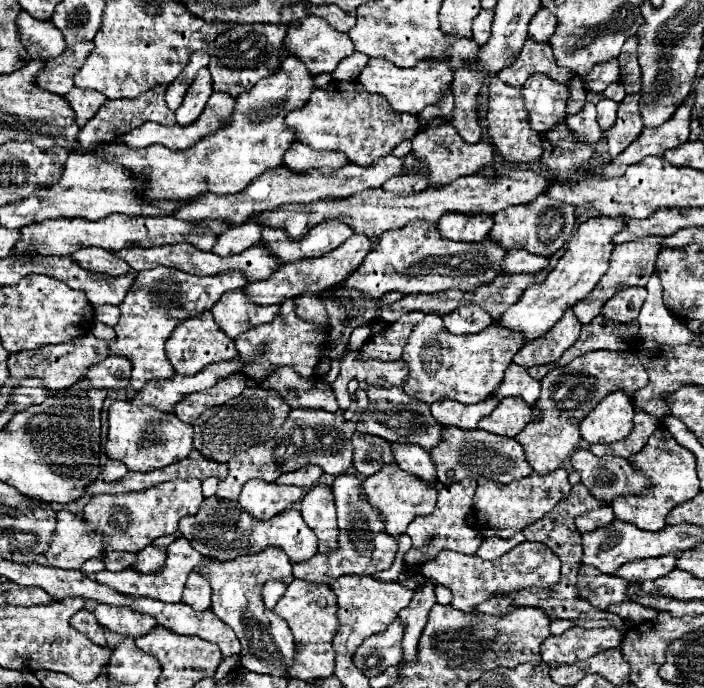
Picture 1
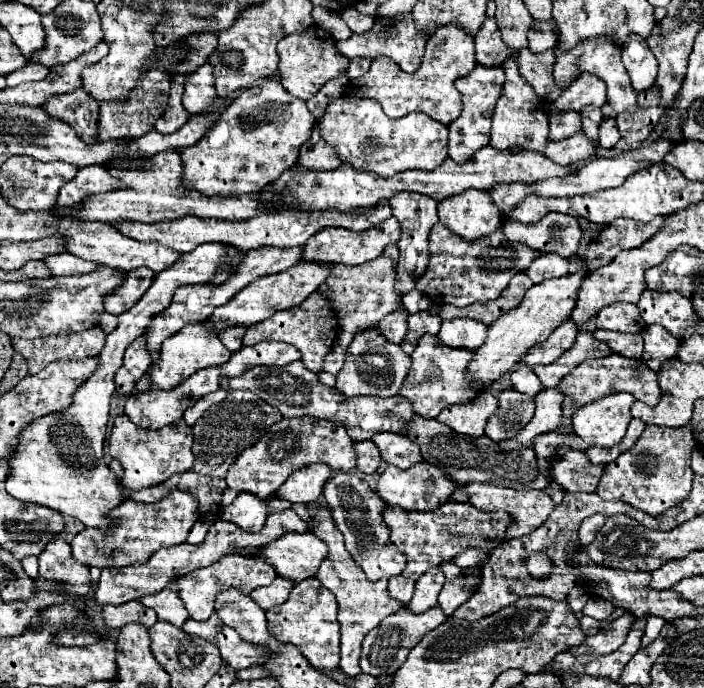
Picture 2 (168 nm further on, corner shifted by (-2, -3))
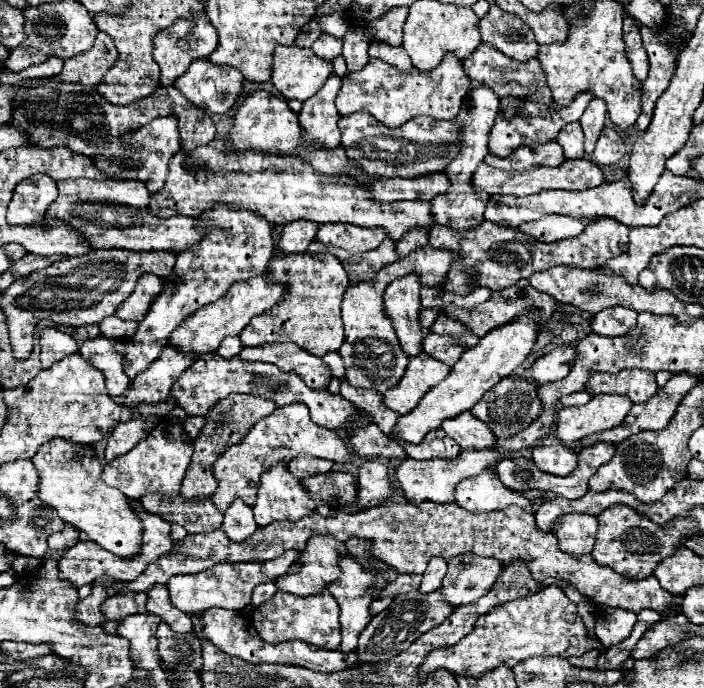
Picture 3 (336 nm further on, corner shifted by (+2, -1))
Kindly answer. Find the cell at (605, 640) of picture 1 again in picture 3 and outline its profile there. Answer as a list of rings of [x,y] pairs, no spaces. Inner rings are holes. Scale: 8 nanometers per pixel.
[[[598,605],[594,615],[595,634],[604,647],[612,647],[624,641],[637,621],[637,615],[634,613],[607,605]]]

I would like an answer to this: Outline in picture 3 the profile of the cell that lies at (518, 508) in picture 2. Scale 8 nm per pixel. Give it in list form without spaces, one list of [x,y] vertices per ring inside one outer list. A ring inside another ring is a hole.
[[[484,469],[480,475],[460,481],[460,485],[454,489],[454,499],[462,509],[472,513],[496,511],[506,505],[532,509],[532,501],[506,489],[492,469]]]

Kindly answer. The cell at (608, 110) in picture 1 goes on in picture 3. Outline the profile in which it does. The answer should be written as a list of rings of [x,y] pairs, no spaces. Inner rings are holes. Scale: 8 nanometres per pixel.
[[[604,127],[602,135],[596,143],[596,149],[594,149],[594,161],[600,167],[618,165],[622,161],[624,153],[626,153],[626,147],[624,147],[624,141],[618,135],[618,131],[612,127]]]

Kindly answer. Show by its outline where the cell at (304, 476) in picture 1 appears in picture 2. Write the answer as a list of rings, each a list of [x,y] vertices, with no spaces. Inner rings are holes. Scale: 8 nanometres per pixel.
[[[316,463],[310,467],[304,467],[290,475],[290,479],[284,481],[284,485],[278,489],[278,497],[286,499],[290,503],[310,503],[316,501],[322,493],[324,483],[330,479],[332,471],[324,463]]]

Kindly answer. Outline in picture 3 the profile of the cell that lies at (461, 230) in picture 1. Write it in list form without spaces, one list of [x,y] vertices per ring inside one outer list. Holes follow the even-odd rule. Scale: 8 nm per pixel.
[[[478,87],[466,97],[466,101],[458,113],[458,119],[456,119],[462,125],[460,155],[446,167],[450,187],[446,193],[432,199],[432,213],[434,213],[436,223],[462,231],[462,229],[472,229],[474,225],[480,225],[484,221],[483,214],[490,195],[484,191],[476,191],[472,187],[472,175],[474,175],[478,163],[488,155],[486,141],[488,141],[490,127],[494,125],[494,117],[498,117],[498,109],[500,109],[500,99],[494,97],[494,93],[490,93],[490,89],[486,89],[486,87]]]

